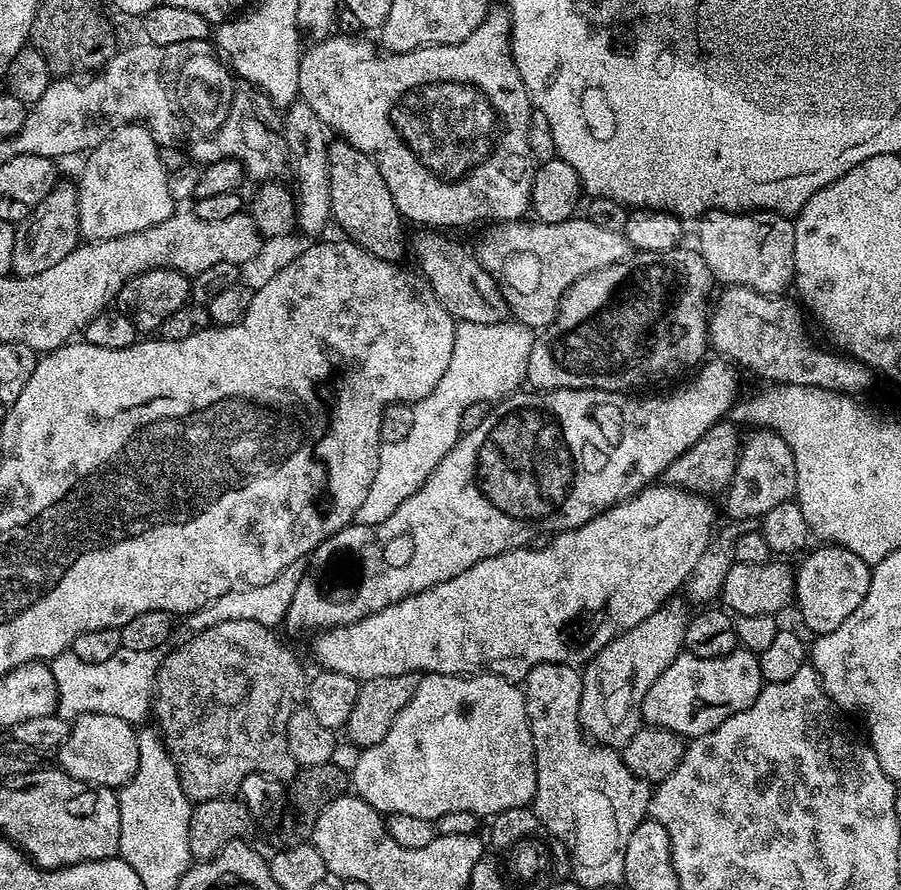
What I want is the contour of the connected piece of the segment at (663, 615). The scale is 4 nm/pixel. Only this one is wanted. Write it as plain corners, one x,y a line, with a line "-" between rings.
673,598
650,614
650,618
614,638
593,660
583,665
580,727
595,743
623,750
626,742
634,738
642,726
640,707
650,686
683,649
689,615
689,609
684,609
680,598

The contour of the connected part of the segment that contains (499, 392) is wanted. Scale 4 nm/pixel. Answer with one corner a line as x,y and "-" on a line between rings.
511,319
497,324
457,323
454,354
450,354
450,366
446,366
446,374
442,374
438,386
434,386
426,398
416,401
414,426
410,426
410,434
406,434
402,442
381,447
374,482
370,482
366,499
362,501
362,506
358,506
355,523
376,525
386,522
386,518
390,518
390,514
394,514
394,510
398,510
398,506
410,498
410,494
424,485
426,478
460,439
460,419
466,406
474,406
474,402
483,400
499,402
525,383
524,375
533,339
533,329

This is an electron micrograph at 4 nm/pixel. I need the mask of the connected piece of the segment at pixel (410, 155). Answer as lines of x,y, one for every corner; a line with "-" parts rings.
499,6
493,7
489,11
488,17
482,22
482,26
478,26
478,30
474,30
474,34
470,34
470,38
466,38
457,44
436,44
433,48
419,48
413,52
394,52
385,54
378,50
377,45
371,44
368,40
359,40
356,36
339,36
333,34
326,39
311,45
312,49
305,51
300,57
300,69
298,70
298,82
300,83
300,96
302,100
314,108
314,113
318,114
319,118
327,125
333,133
339,134
343,139
348,140
354,146
358,146
360,150
372,157
372,161
378,166
378,170
382,170
382,178
386,178
386,186
390,186
390,194
394,198
394,202
398,206
400,215
404,217
405,221
416,224
429,224
432,228
464,228
467,224
476,224
479,220
488,220
487,222
503,222
505,220
519,220
529,211
532,203
532,173
534,171
534,161
532,159
532,151
530,150
530,138
528,137
528,127
530,126
530,118
534,111
532,97
528,95
526,86
522,82
522,74
518,74
518,66
512,57
512,13
507,7

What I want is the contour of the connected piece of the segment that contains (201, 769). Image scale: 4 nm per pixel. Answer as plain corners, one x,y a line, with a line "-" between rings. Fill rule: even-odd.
231,620
230,622
218,622
206,630
189,635
185,644
180,644
169,656
165,655
160,662
160,669
156,675
156,691
152,693
151,715
156,715
154,721
164,746
169,752
170,758
177,768
178,778
184,793
188,795
189,801
199,802
201,800
213,800
223,796
232,798
239,793
242,782
250,774
264,772
281,782
293,780
296,776
297,762
290,754
286,742
286,722
290,722
290,714
294,714
296,707
306,696
306,675
300,660
276,637
273,629
262,626
258,622
246,622
245,620

